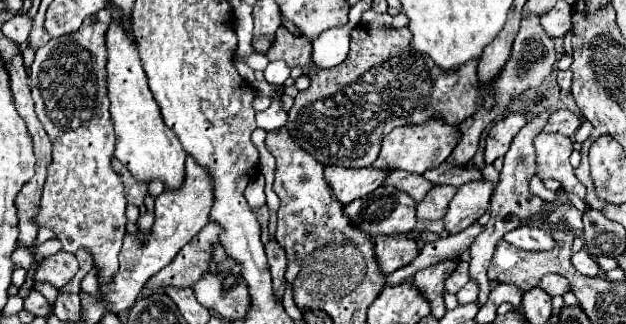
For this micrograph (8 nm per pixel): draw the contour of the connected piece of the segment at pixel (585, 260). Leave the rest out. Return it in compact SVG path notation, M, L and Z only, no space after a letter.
M585 250L575 252L573 258L571 258L571 262L573 262L573 266L575 266L581 274L585 274L585 276L597 276L597 274L599 274L599 264L597 264Z

